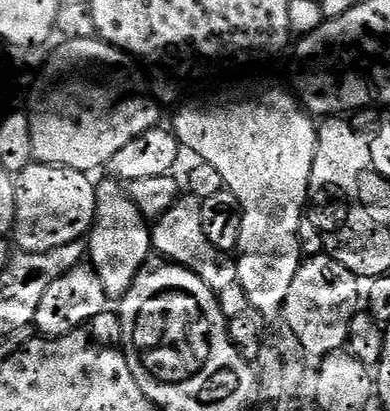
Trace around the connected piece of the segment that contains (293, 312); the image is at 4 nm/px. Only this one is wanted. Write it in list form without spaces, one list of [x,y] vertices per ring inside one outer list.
[[[326,254],[308,257],[300,265],[283,304],[282,317],[286,329],[299,340],[306,363],[317,366],[346,347],[351,324],[359,312],[359,284],[357,276]]]

